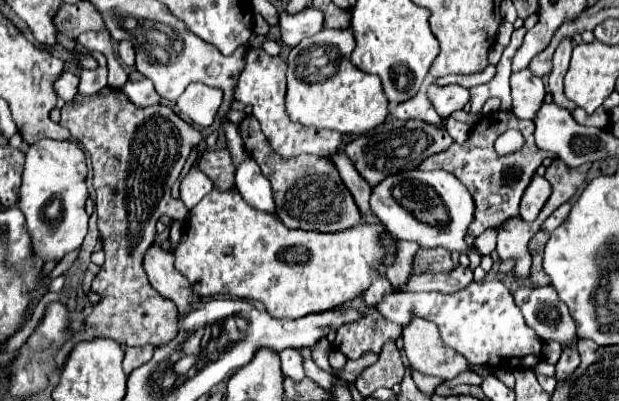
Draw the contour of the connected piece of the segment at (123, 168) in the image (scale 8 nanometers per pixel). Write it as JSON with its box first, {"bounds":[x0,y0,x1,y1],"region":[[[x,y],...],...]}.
{"bounds":[55,88,203,370],"region":[[[103,88],[93,96],[77,94],[71,102],[67,102],[61,108],[61,120],[59,124],[71,132],[73,138],[91,154],[93,160],[93,172],[95,172],[95,208],[97,208],[97,226],[103,238],[103,252],[105,252],[105,264],[101,266],[101,272],[93,280],[93,290],[101,296],[99,306],[95,306],[93,314],[85,320],[85,330],[75,332],[73,338],[69,338],[63,348],[57,350],[55,362],[59,370],[63,368],[69,352],[75,348],[75,344],[83,340],[95,340],[95,338],[113,338],[119,344],[125,346],[161,346],[167,344],[177,330],[179,312],[177,306],[161,296],[147,280],[147,274],[143,270],[143,256],[147,248],[155,240],[155,224],[157,220],[167,214],[173,220],[185,220],[189,216],[189,210],[183,206],[179,198],[171,196],[173,184],[179,180],[181,170],[191,154],[191,150],[203,140],[201,132],[195,130],[191,124],[181,120],[169,106],[153,104],[147,108],[135,106],[121,90],[115,88]]]}

